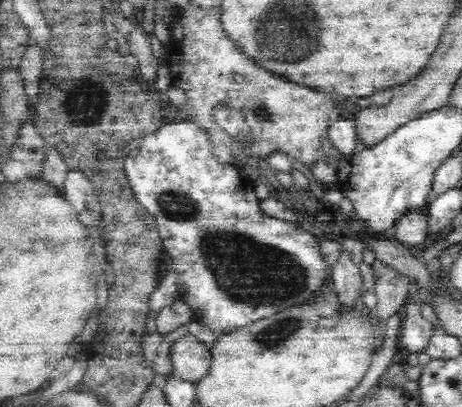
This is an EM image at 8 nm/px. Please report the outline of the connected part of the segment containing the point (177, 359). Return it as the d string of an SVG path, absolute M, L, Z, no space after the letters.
M186 334L170 343L170 364L176 377L194 384L208 371L211 346L192 334Z

